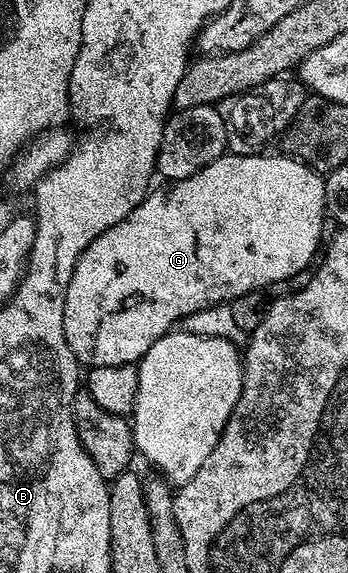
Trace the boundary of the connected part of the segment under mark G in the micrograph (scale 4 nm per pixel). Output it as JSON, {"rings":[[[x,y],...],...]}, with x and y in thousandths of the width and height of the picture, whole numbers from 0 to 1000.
{"rings":[[[641,271],[624,274],[609,284],[598,284],[598,291],[563,298],[563,305],[552,305],[540,312],[486,318],[486,321],[474,325],[480,330],[448,332],[451,328],[445,328],[440,333],[422,335],[420,346],[414,346],[414,349],[408,349],[408,353],[402,353],[402,356],[394,358],[356,384],[345,389],[333,389],[328,396],[310,396],[310,403],[299,403],[284,414],[264,417],[264,424],[253,424],[253,431],[230,445],[230,452],[207,473],[207,487],[195,494],[195,515],[184,522],[184,585],[190,586],[195,606],[210,613],[216,627],[224,628],[227,639],[322,640],[325,637],[382,637],[408,628],[408,621],[420,618],[425,606],[437,606],[437,599],[448,599],[448,592],[460,592],[471,583],[491,579],[491,576],[503,572],[506,564],[520,562],[526,553],[552,550],[552,543],[586,543],[612,532],[667,527],[713,508],[724,508],[727,504],[761,506],[767,497],[779,497],[796,490],[828,490],[839,480],[851,480],[862,473],[894,468],[897,457],[917,447],[920,429],[928,426],[925,379],[931,386],[931,380],[940,377],[937,318],[911,300],[905,300],[905,297],[894,295],[888,288],[874,286],[868,281],[848,281],[842,274],[825,274],[819,271],[802,271],[802,274],[764,272],[767,271],[744,271],[739,274],[678,274],[670,271]]]}

